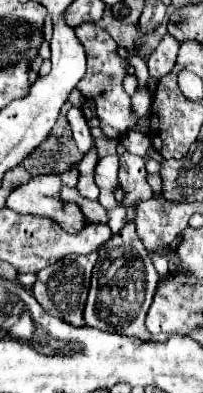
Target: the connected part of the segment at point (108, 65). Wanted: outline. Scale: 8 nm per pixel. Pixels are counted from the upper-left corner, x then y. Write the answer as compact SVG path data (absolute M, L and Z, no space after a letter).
M83 23L75 27L75 33L87 51L87 75L79 81L77 89L85 97L95 99L97 117L101 121L101 129L105 131L105 135L121 139L123 133L127 133L135 125L135 119L131 117L131 97L123 91L121 85L123 77L127 75L125 69L129 67L129 63L117 55L117 43L111 39L111 35L95 23Z

